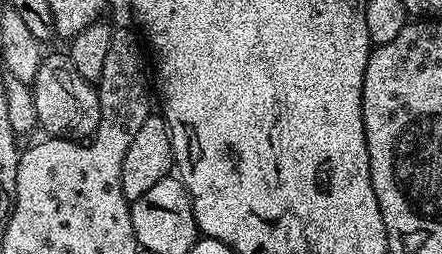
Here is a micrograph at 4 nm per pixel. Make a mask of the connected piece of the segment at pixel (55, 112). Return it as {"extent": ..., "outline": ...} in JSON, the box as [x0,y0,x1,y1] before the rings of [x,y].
{"extent":[29,52,102,139],"outline":[[[65,52],[43,56],[34,80],[29,82],[30,101],[34,104],[34,117],[42,124],[43,134],[54,139],[86,139],[98,130],[102,104],[98,90],[76,71],[72,59]]]}

